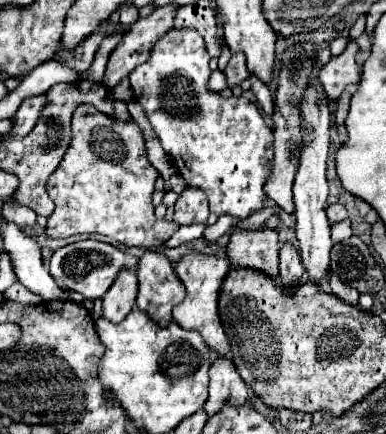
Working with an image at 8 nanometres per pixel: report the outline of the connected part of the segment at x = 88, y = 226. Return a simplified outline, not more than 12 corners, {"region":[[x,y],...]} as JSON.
{"region":[[78,105],[46,235],[147,249],[158,171],[140,127]]}

